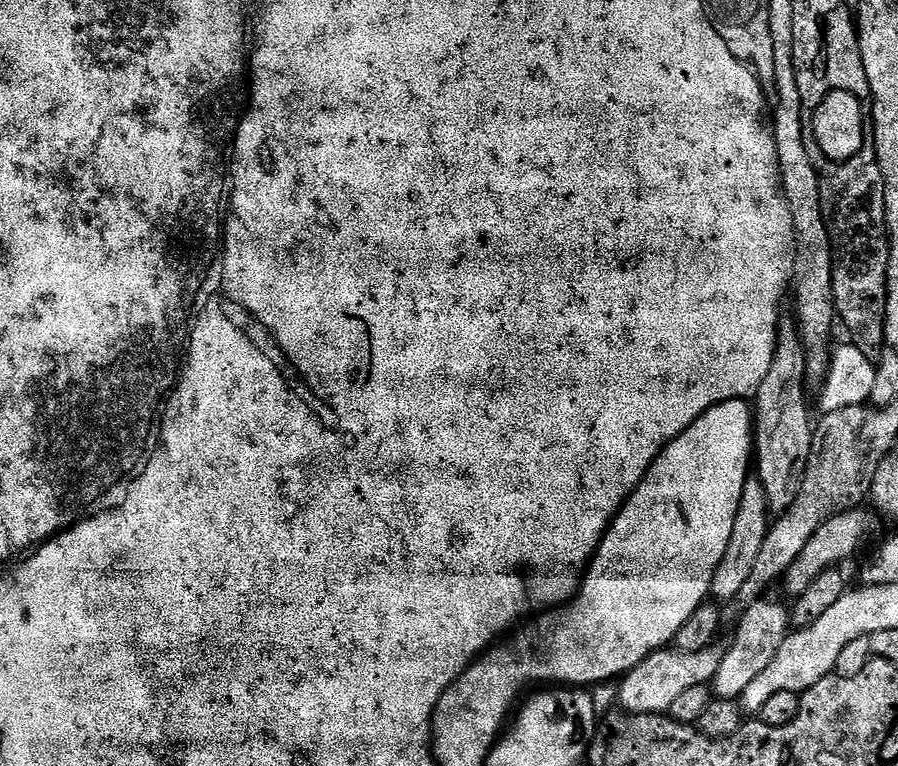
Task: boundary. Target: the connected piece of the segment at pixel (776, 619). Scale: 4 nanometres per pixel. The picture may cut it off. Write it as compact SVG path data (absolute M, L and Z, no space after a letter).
M761 598L755 604L743 609L744 617L736 628L736 637L732 645L720 657L720 665L714 679L714 692L721 700L739 701L744 695L746 686L774 662L774 654L778 654L778 646L782 646L784 637L790 631L790 612L787 607L775 604L769 598Z

